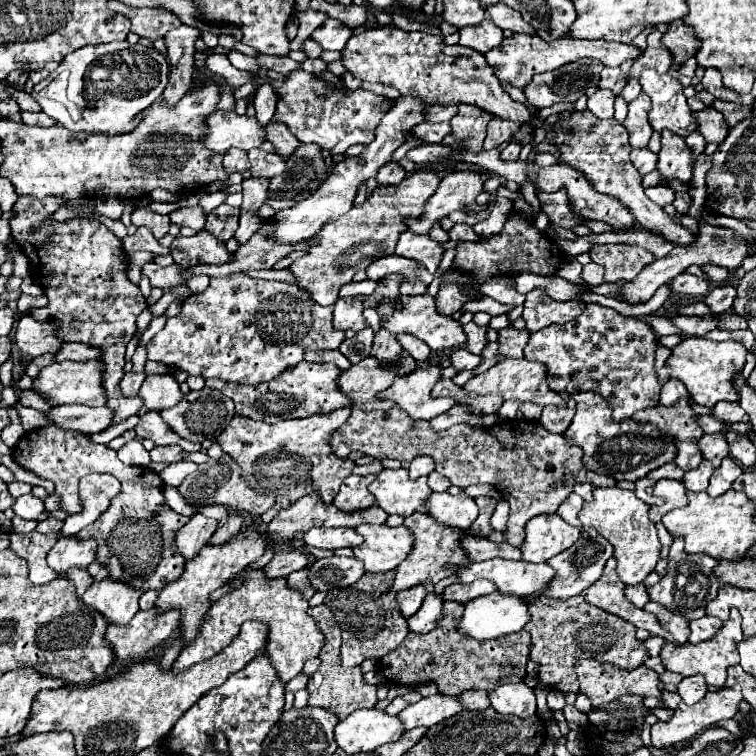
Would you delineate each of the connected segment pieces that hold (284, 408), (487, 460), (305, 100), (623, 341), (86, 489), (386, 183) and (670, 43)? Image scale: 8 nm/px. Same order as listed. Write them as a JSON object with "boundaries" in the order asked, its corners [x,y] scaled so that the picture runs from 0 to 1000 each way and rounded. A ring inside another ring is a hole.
{"boundaries":[[[[399,478],[397,483],[378,488],[370,499],[354,507],[310,509],[291,501],[272,501],[272,512],[288,515],[299,525],[304,525],[312,533],[315,549],[325,549],[336,557],[365,560],[376,554],[399,554],[399,552],[413,552],[423,546],[439,546],[442,541],[450,541],[450,538],[466,538],[463,525],[458,525],[447,512],[450,493],[452,491],[444,488],[444,483],[434,483],[434,480],[415,483],[415,480]]],[[[468,538],[460,557],[439,575],[439,597],[444,604],[460,604],[466,597],[479,597],[497,607],[526,607],[526,610],[545,610],[556,599],[563,599],[574,604],[577,623],[593,631],[598,642],[606,642],[611,647],[616,647],[624,639],[653,642],[661,649],[661,655],[667,655],[667,660],[675,665],[675,689],[667,702],[667,716],[675,718],[677,724],[688,724],[693,713],[696,689],[717,679],[735,679],[735,673],[749,663],[749,657],[757,652],[757,644],[762,639],[780,639],[786,644],[812,644],[817,639],[812,631],[772,620],[772,612],[770,612],[772,599],[767,599],[765,589],[751,586],[746,575],[730,575],[714,560],[693,557],[693,554],[659,557],[651,565],[601,562],[590,570],[574,570],[569,565],[569,557],[545,557],[545,552],[540,552],[532,541],[524,541],[524,538],[516,544],[479,544]]],[[[399,91],[386,94],[376,107],[360,107],[360,115],[365,123],[370,123],[362,160],[378,163],[394,187],[418,189],[439,205],[455,202],[463,192],[487,192],[487,187],[495,181],[497,165],[503,165],[508,149],[513,149],[513,144],[521,139],[519,131],[495,126],[481,118],[460,120],[458,126],[447,118],[434,120],[431,107]]],[[[775,403],[770,417],[762,425],[746,430],[728,430],[725,435],[709,438],[701,443],[701,454],[693,462],[696,475],[714,478],[725,485],[725,509],[738,520],[762,520],[762,517],[788,517],[810,538],[812,554],[836,552],[844,541],[865,538],[873,530],[873,507],[865,491],[865,467],[870,459],[870,446],[857,427],[849,427],[836,419],[825,419],[812,409],[796,403]]],[[[114,628],[106,636],[106,657],[108,657],[108,668],[111,676],[93,681],[85,689],[82,705],[85,708],[103,708],[106,700],[116,697],[119,692],[124,692],[132,679],[138,673],[143,673],[143,665],[148,657],[153,657],[153,652],[159,652],[159,636],[148,628]]],[[[516,213],[513,218],[508,218],[503,226],[500,226],[500,247],[516,247],[516,245],[529,245],[529,239],[537,234],[537,226]]],[[[889,28],[884,41],[876,46],[876,57],[886,65],[889,75],[892,75],[892,86],[889,91],[894,91],[897,86],[902,86],[907,78],[921,73],[921,60],[926,60],[926,54],[921,54],[921,44],[915,44],[913,33],[905,33],[905,28]]]]}

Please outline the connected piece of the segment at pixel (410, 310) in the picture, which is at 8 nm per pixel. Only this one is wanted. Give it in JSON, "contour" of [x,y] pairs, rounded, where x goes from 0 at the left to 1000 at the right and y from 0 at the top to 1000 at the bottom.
{"contour":[[[571,390],[529,393],[526,401],[529,401],[534,409],[521,411],[516,419],[508,419],[508,422],[505,422],[505,433],[513,435],[519,443],[542,440],[542,443],[558,448],[561,454],[566,454],[566,459],[569,459],[571,464],[579,464],[579,462],[598,462],[598,459],[614,456],[616,443],[614,443],[611,430],[608,430],[603,422],[587,419],[585,414],[579,414],[579,409],[577,409],[577,396],[574,396]]]}

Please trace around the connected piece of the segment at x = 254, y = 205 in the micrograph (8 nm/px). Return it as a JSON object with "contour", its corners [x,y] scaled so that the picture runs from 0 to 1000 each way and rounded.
{"contour":[[[323,237],[320,239],[320,247],[323,247],[323,269],[320,269],[320,276],[336,276],[341,279],[349,266],[352,266],[352,258],[354,258],[354,237]]]}

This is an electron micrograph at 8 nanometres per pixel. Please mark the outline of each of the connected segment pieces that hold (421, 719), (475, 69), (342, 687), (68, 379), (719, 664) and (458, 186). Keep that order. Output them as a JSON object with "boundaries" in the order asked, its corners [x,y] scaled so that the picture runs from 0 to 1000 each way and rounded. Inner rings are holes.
{"boundaries":[[[[577,917],[571,922],[561,922],[553,930],[537,935],[526,948],[532,951],[537,964],[548,964],[548,962],[556,962],[556,959],[571,962],[579,954],[601,948],[608,940],[614,940],[614,935],[608,933],[608,927],[603,922]]],[[[495,36],[466,46],[452,65],[450,81],[458,94],[479,107],[521,115],[532,126],[556,128],[569,139],[624,136],[661,157],[698,163],[706,171],[720,168],[720,157],[714,157],[712,149],[701,147],[693,136],[680,134],[661,115],[661,107],[656,104],[638,70],[630,70],[611,60],[587,60],[585,49],[577,46],[532,41],[526,36]]],[[[421,800],[421,803],[410,803],[407,806],[407,813],[413,813],[421,824],[421,829],[426,832],[429,843],[431,843],[431,853],[426,856],[421,872],[426,874],[421,888],[410,896],[410,903],[407,903],[407,914],[410,914],[410,925],[407,925],[407,933],[413,935],[429,935],[429,938],[437,938],[442,940],[450,951],[460,948],[466,940],[471,938],[492,938],[497,933],[497,909],[495,906],[487,906],[481,901],[481,890],[476,882],[452,882],[450,877],[450,851],[452,851],[452,832],[444,827],[444,819],[439,816],[439,808],[434,806],[434,800]],[[431,919],[447,919],[447,922],[431,922]]],[[[132,475],[127,478],[108,478],[108,480],[95,480],[95,478],[82,478],[63,483],[53,491],[53,499],[45,504],[45,515],[63,528],[66,536],[85,536],[85,533],[106,533],[106,536],[140,536],[140,520],[138,509],[132,509],[138,496],[138,483],[132,483]]],[[[974,806],[966,808],[966,819],[955,827],[952,837],[947,843],[942,843],[939,848],[931,848],[931,851],[923,851],[923,853],[915,853],[915,851],[905,851],[905,853],[892,853],[892,851],[881,851],[873,861],[873,869],[876,869],[876,877],[881,880],[884,888],[892,888],[892,890],[899,890],[905,896],[910,893],[921,893],[921,890],[929,890],[934,896],[934,903],[937,906],[944,906],[947,911],[955,911],[958,909],[958,901],[960,901],[960,885],[974,880],[979,872],[976,872],[976,861],[974,861],[974,853],[981,848],[981,832],[979,832],[979,811]]],[[[614,224],[593,229],[585,237],[579,253],[563,269],[566,274],[561,290],[542,290],[540,303],[558,311],[571,303],[574,292],[593,287],[598,279],[616,274],[619,282],[632,282],[635,271],[630,269],[630,261],[638,255],[638,250],[640,250],[640,237],[632,226]]]]}

